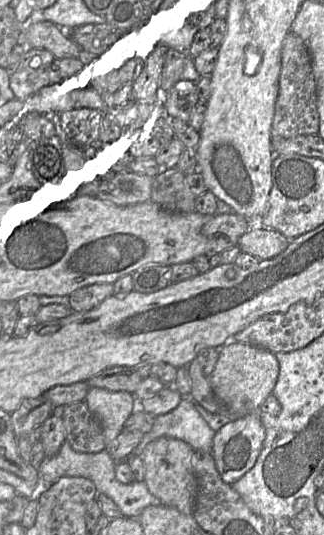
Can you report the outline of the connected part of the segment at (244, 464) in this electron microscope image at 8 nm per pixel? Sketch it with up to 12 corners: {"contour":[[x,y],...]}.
{"contour":[[258,412],[213,437],[221,479],[232,485],[256,463],[266,437]]}

